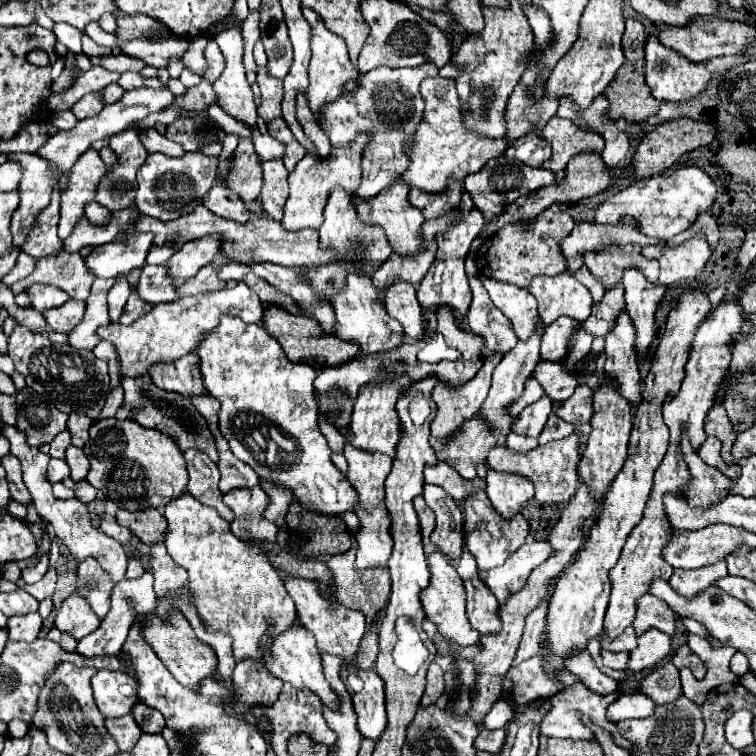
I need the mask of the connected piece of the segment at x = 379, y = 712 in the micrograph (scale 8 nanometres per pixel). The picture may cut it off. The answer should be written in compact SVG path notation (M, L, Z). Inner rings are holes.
M373 670L359 672L359 678L365 682L363 690L353 692L349 688L357 714L357 728L363 738L371 738L373 742L377 742L387 726L383 680Z

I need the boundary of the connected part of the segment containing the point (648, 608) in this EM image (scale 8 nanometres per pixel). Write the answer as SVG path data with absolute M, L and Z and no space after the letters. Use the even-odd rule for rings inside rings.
M643 594L637 600L637 616L635 616L633 628L637 636L641 636L647 628L659 628L661 632L671 636L677 626L675 618L677 614L673 614L671 608L663 600L657 600L651 594Z

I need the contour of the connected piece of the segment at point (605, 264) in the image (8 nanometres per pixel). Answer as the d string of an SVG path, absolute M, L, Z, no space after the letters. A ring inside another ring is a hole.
M611 244L603 250L585 252L585 266L591 270L593 276L601 278L605 288L613 288L613 284L621 282L623 270L629 266L637 266L645 272L645 276L651 282L657 282L659 278L659 262L649 260L641 256L641 250L637 244Z

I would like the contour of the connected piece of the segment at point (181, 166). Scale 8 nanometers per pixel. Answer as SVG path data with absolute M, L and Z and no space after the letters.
M187 152L185 158L149 154L143 168L137 172L139 188L137 188L135 206L145 216L151 216L151 218L157 218L163 222L181 218L181 216L193 212L193 208L199 204L197 200L201 200L209 192L215 178L217 178L217 160L209 158L201 152Z

